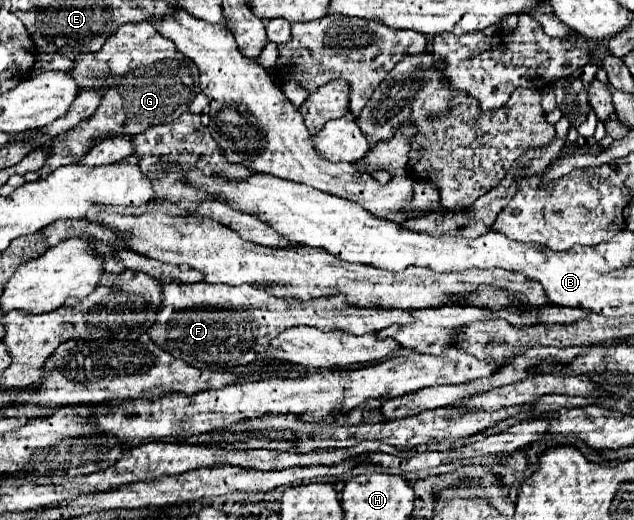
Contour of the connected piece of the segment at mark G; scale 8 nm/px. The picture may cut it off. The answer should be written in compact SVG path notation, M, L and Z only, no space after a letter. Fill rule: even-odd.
M150 22L122 24L114 36L108 36L104 48L94 54L78 56L70 72L74 72L74 80L78 80L80 90L102 88L102 102L90 118L78 122L78 126L74 126L70 132L54 138L54 144L50 144L48 150L48 158L40 168L40 178L48 176L58 166L80 162L98 140L120 134L136 136L156 124L174 122L188 110L190 102L200 92L196 64L184 58L170 40L154 32ZM108 76L112 76L110 86L102 82Z

